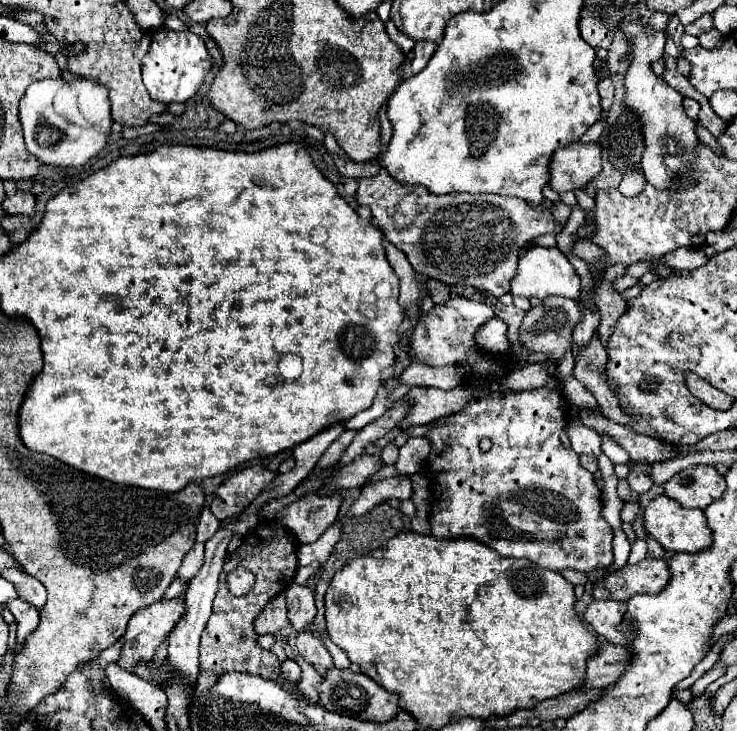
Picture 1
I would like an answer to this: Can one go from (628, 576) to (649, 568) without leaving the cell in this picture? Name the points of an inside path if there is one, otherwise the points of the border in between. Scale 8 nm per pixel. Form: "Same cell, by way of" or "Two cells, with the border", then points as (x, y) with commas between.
Same cell, by way of (637, 577)

